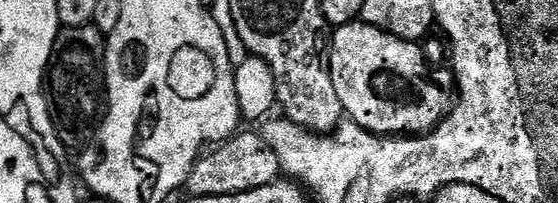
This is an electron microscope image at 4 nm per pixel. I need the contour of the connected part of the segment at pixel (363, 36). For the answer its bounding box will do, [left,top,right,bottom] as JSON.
[329,22,454,136]

